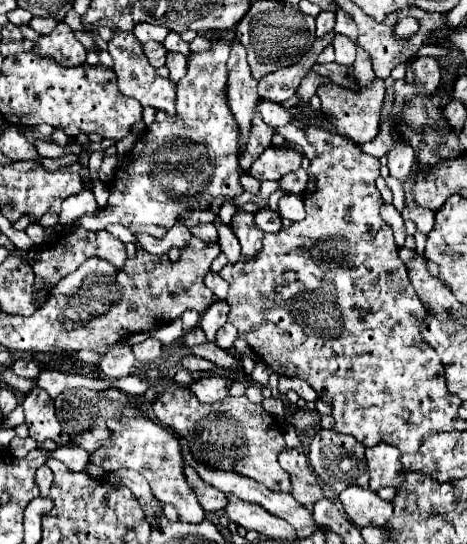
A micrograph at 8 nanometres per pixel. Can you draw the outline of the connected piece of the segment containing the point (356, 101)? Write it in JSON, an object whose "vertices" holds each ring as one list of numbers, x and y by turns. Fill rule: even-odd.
{"vertices":[[380,78,374,80,372,88,362,90,360,94,354,94,350,90,344,90,330,82,330,86,320,86,318,96,322,100,322,114,324,118,336,128,336,132,356,144,366,144,376,138,378,134,378,120,380,120,380,108,384,102,384,82]]}

